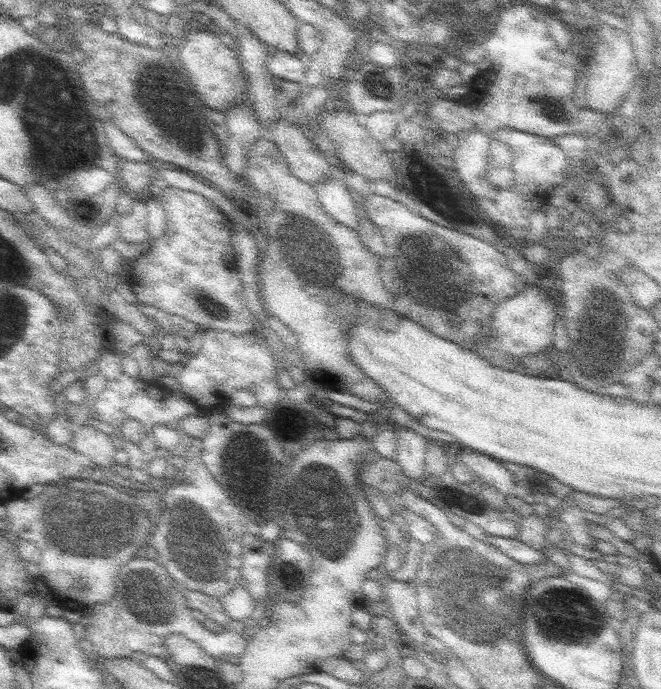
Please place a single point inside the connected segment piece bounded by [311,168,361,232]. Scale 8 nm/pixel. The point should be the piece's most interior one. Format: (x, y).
(332, 194)

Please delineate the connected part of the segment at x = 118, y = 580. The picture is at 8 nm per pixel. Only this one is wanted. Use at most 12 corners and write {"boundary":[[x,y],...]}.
{"boundary":[[133,558],[89,606],[93,656],[167,660],[171,634],[241,658],[245,622],[213,634],[167,568]]}

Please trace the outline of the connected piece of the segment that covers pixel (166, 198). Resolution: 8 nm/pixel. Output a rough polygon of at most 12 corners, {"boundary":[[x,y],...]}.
{"boundary":[[163,188],[165,234],[135,258],[139,304],[245,336],[233,222]]}

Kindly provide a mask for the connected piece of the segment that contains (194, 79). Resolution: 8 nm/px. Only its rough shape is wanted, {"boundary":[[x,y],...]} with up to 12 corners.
{"boundary":[[215,28],[179,46],[185,74],[209,112],[245,100],[235,46]]}

